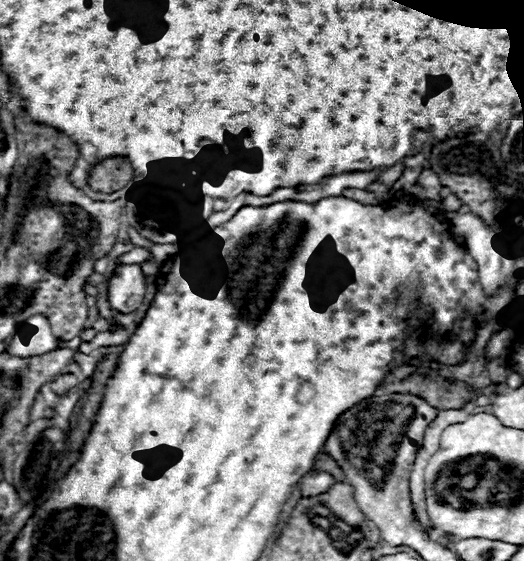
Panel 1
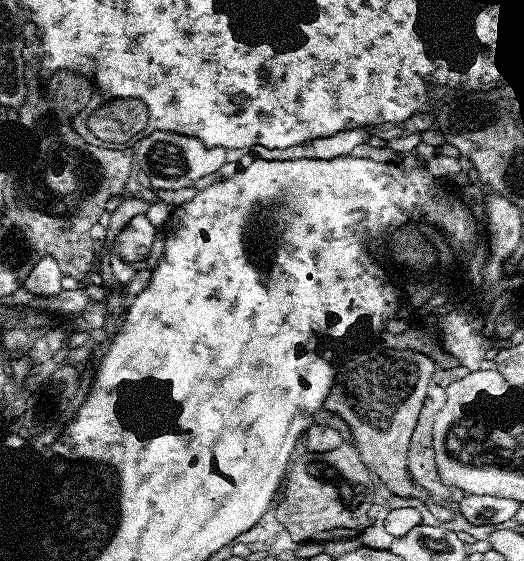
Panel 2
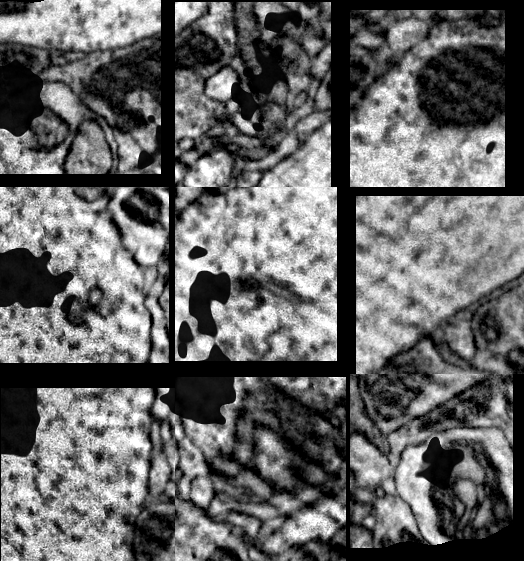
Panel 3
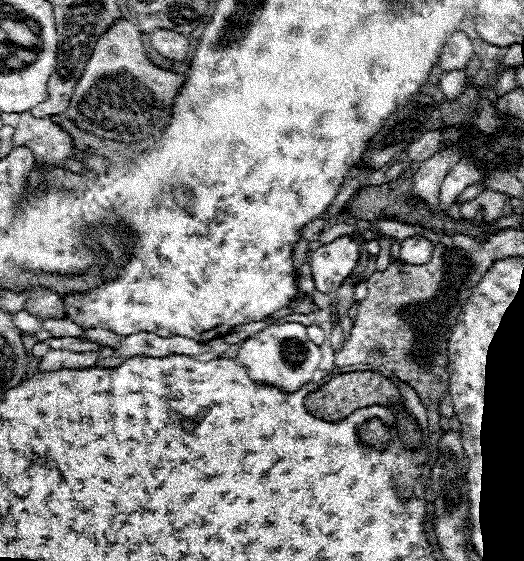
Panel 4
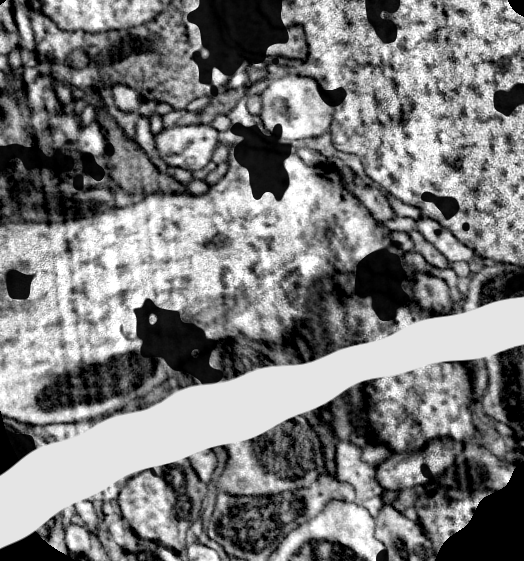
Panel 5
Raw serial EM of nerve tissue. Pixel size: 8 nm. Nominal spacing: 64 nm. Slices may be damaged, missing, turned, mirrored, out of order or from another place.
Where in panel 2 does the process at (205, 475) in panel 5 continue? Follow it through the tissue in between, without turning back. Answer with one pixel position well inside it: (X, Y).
(318, 439)

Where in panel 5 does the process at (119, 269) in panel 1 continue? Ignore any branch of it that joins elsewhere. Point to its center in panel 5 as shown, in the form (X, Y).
(191, 147)

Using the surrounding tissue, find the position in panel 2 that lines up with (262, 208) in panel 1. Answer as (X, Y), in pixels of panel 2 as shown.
(275, 159)

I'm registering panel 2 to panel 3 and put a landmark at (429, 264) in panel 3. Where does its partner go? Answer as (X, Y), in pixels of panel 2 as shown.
(242, 423)

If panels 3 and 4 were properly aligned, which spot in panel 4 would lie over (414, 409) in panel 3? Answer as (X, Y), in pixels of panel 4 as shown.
(79, 85)

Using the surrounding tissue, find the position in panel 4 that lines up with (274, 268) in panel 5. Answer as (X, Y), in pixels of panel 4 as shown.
(183, 221)

